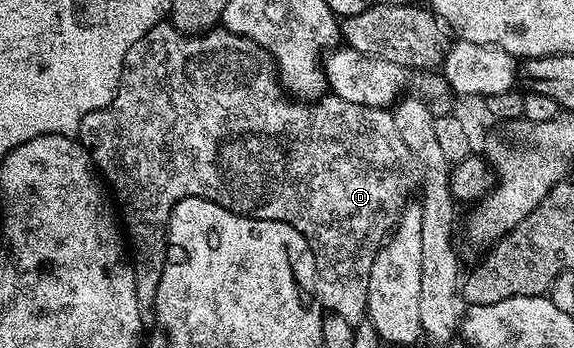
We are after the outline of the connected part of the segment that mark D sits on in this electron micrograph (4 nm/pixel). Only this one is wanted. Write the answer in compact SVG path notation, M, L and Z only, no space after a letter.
M161 20L143 39L139 39L127 51L127 59L123 59L123 72L117 93L107 103L107 107L91 111L81 120L79 140L89 153L94 166L99 170L104 184L111 190L112 200L119 210L124 232L127 234L127 245L131 250L131 264L135 275L135 295L139 299L139 315L142 326L149 327L153 323L153 304L155 291L159 287L159 279L167 264L165 249L169 236L169 216L175 206L188 197L202 197L215 202L233 213L241 213L244 217L282 221L295 231L299 231L309 241L315 259L317 272L317 300L322 310L339 315L339 319L347 319L353 326L366 320L367 283L371 279L371 263L375 263L375 255L389 239L389 234L397 228L397 221L410 204L412 193L418 192L421 185L421 167L417 164L411 147L403 143L403 135L395 128L395 119L388 108L363 107L363 103L347 103L347 99L339 99L332 95L317 98L308 103L287 95L283 88L277 65L266 49L259 43L247 39L243 35L235 35L224 27L209 30L208 33L181 33L168 20Z

